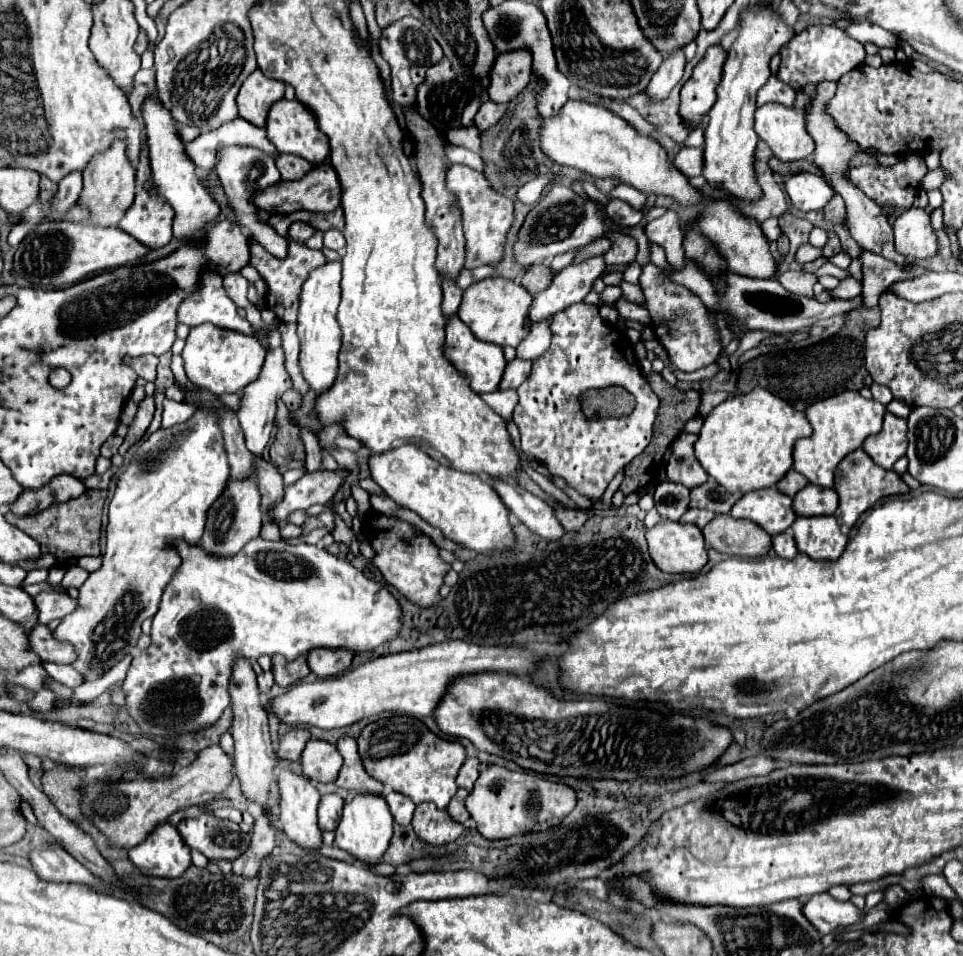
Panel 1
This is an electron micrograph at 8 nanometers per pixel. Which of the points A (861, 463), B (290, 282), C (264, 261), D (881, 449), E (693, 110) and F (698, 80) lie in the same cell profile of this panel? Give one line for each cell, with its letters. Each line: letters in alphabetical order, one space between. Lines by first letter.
A
B C
D
E F

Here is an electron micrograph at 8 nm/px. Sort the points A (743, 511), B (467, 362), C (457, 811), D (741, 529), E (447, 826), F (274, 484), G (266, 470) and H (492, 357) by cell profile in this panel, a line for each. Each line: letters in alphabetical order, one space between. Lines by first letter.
A
B H
C
D
E
F G

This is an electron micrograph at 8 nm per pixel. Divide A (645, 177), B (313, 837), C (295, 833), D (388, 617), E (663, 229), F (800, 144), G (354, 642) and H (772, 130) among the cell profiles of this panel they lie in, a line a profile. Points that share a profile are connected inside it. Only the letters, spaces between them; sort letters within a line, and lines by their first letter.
A
B C
D G
E
F H

